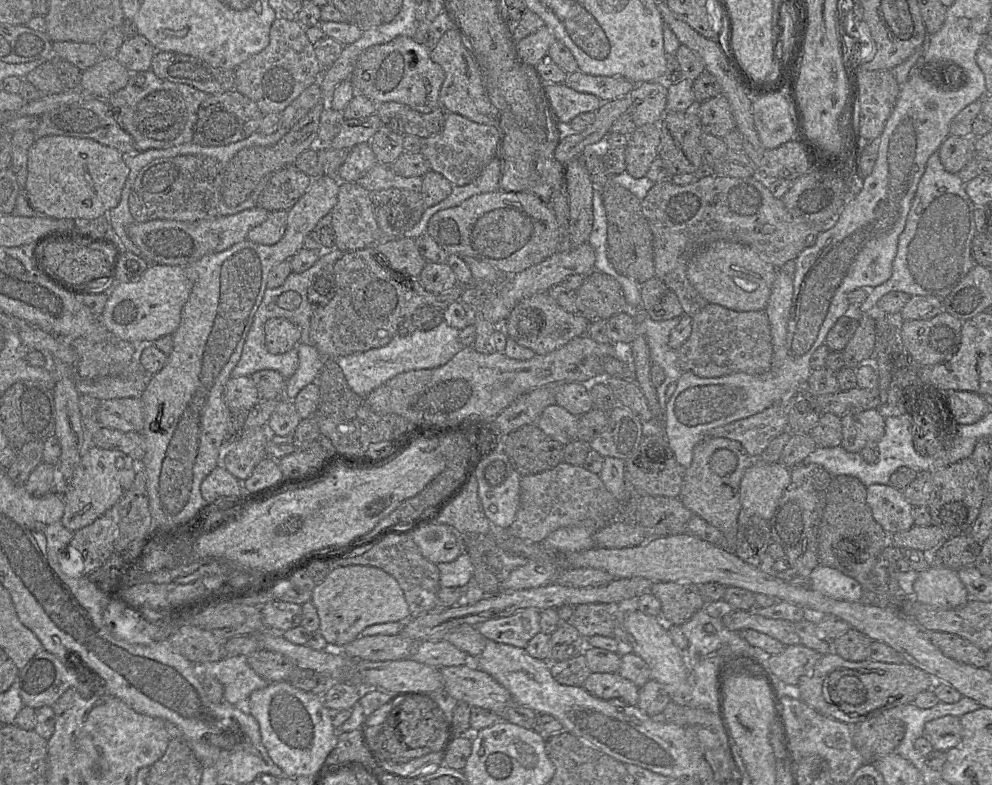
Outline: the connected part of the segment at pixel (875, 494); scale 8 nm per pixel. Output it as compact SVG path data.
M872 484L867 487L867 504L872 516L889 536L914 526L913 506L902 491L890 484Z

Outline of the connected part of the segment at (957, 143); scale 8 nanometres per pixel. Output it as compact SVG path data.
M949 135L941 144L938 152L945 170L957 174L976 157L975 138Z

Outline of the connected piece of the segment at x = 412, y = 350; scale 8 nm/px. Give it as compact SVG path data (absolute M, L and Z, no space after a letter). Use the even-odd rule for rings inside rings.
M443 321L435 329L416 329L409 336L396 335L387 345L348 356L335 358L349 387L360 397L366 398L374 389L394 376L411 370L433 369L446 364L464 346L459 341L459 331Z

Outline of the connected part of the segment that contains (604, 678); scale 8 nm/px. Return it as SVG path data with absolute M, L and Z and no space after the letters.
M618 672L591 673L582 687L603 700L618 699L631 706L638 704L640 688Z

